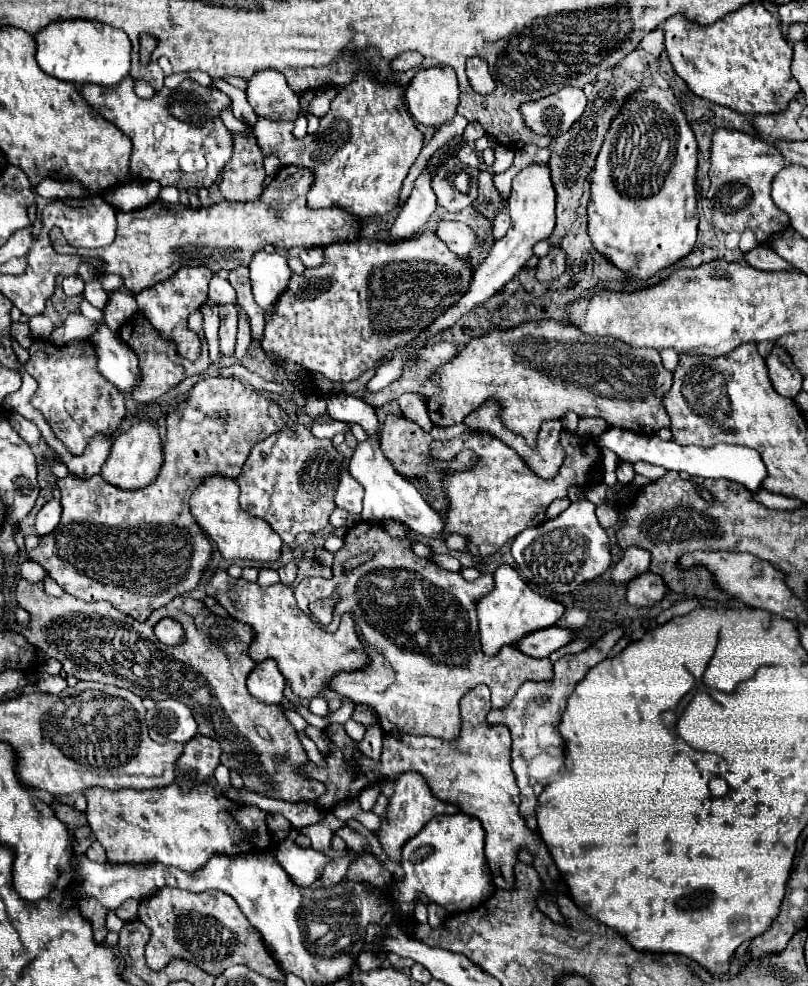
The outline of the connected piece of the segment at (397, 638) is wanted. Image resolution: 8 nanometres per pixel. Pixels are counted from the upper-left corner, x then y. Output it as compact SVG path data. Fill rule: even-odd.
M354 525L350 529L350 543L346 547L342 547L336 555L334 555L334 567L332 567L332 579L324 581L322 583L322 589L318 587L318 591L324 591L324 595L330 595L334 589L338 589L340 593L340 605L338 609L346 611L352 615L356 627L358 627L358 633L360 637L364 639L364 643L370 647L370 649L380 649L380 651L368 651L370 653L370 667L364 669L362 673L340 673L338 677L334 677L334 681L330 683L332 691L336 691L338 695L342 697L348 697L352 699L354 703L362 703L362 705L368 705L376 711L378 715L378 723L380 727L384 729L384 733L398 733L398 735L428 735L428 737L438 737L438 739L444 739L444 741L456 741L460 737L460 699L470 691L474 689L478 683L484 683L490 687L492 691L492 709L502 709L504 705L508 705L514 697L514 693L518 691L518 687L528 681L528 679L534 679L534 681L552 681L554 679L554 671L552 671L552 661L550 659L534 659L534 657L528 657L517 649L515 645L506 645L500 649L500 652L494 657L486 657L480 649L480 637L476 633L478 629L478 615L476 615L476 603L488 595L492 589L494 589L494 577L492 575L480 575L476 581L466 581L460 573L452 573L452 571L444 571L440 569L438 565L434 565L432 561L424 559L424 557L416 557L416 553L412 551L412 545L406 541L406 539L394 539L390 537L380 525L370 525L370 529L366 533L362 533L362 527L364 525ZM364 549L372 549L374 551L374 561L370 563L364 563L360 567L354 569L354 573L350 573L350 577L346 579L338 579L338 565L342 565L342 561L346 561L346 557L352 557Z

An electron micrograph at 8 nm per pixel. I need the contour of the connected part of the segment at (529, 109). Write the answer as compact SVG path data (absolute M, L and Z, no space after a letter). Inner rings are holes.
M564 87L550 97L542 97L536 101L526 101L518 107L522 121L528 129L538 135L558 137L566 133L574 121L586 109L586 95L582 89Z

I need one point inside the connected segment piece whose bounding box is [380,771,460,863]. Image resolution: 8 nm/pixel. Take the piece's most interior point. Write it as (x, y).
(412, 805)

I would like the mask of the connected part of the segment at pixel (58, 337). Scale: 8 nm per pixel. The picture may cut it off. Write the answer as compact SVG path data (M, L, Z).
M70 313L68 319L54 329L54 333L50 335L50 343L56 347L64 347L68 341L82 341L82 339L90 339L96 333L98 325L90 319L86 319L80 313Z

